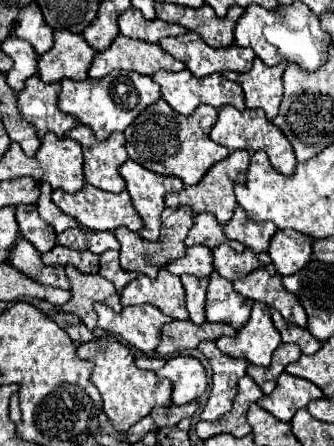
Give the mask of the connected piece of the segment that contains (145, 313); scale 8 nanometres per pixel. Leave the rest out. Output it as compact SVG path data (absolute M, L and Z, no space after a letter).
M94 304L98 314L98 328L126 340L130 346L142 352L154 352L160 336L160 328L170 320L152 304L128 306L120 314L112 312L106 304Z

